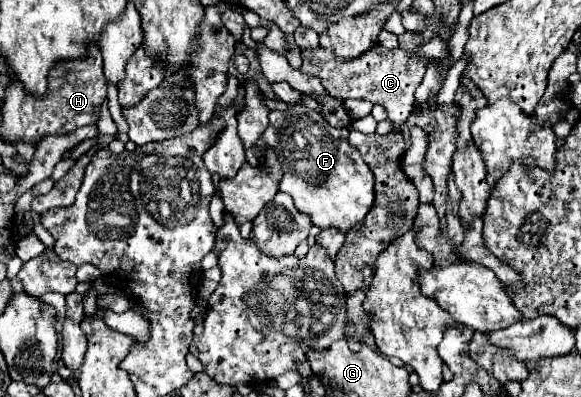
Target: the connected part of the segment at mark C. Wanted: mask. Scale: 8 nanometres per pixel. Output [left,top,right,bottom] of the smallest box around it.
[301,37,449,133]

